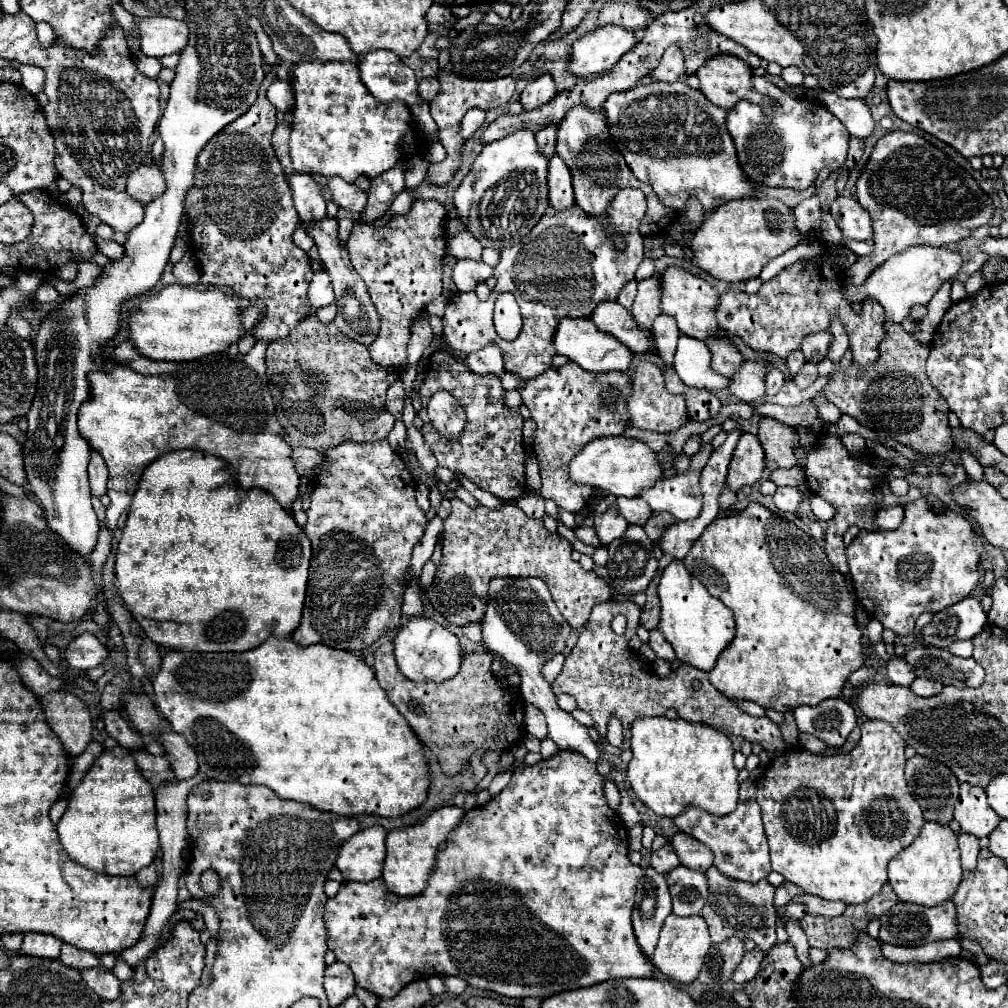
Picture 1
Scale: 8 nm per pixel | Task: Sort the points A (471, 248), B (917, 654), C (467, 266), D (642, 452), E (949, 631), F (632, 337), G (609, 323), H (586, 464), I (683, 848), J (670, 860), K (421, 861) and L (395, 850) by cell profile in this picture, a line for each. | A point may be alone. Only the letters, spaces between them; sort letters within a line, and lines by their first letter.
A
B
C
D H
E
F G
I
J
K L

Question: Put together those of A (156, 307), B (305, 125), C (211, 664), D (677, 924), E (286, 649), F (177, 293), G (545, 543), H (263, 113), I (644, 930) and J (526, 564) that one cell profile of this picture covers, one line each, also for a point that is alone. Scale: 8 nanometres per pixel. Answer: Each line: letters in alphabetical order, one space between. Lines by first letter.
A F
B
C E
D
G J
H
I

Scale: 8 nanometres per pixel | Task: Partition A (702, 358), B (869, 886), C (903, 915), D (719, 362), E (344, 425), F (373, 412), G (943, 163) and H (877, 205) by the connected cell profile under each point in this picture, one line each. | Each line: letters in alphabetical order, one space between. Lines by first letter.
A
B
C
D
E F
G H

